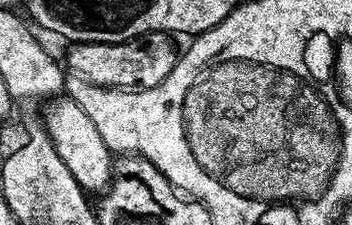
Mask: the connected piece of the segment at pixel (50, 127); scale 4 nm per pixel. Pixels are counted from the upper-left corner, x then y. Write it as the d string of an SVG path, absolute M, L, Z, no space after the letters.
M57 99L45 113L43 128L53 140L55 151L63 163L67 163L67 171L75 175L75 179L82 189L90 194L97 195L109 188L111 178L115 172L115 161L111 154L111 145L103 134L97 130L95 122L89 118L89 113L81 105L76 105L73 101L61 101Z

